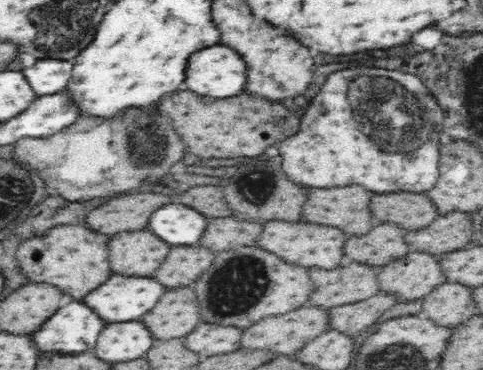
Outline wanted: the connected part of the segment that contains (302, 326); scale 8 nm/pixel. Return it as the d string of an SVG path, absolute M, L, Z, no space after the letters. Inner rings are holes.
M301 306L293 312L281 314L281 316L271 316L271 318L263 318L257 324L251 324L249 328L245 328L241 332L241 346L247 348L267 348L273 352L281 352L281 354L291 354L295 350L299 350L303 344L307 344L307 340L311 340L311 336L319 336L319 332L325 332L327 326L327 314L315 306Z

